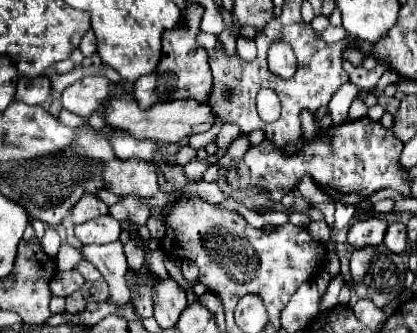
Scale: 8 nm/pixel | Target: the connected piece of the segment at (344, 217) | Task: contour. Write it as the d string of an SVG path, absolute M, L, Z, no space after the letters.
M336 203L336 221L334 221L334 229L340 231L340 229L346 229L350 227L352 223L352 217L354 217L354 207L352 205L342 205L342 203Z

